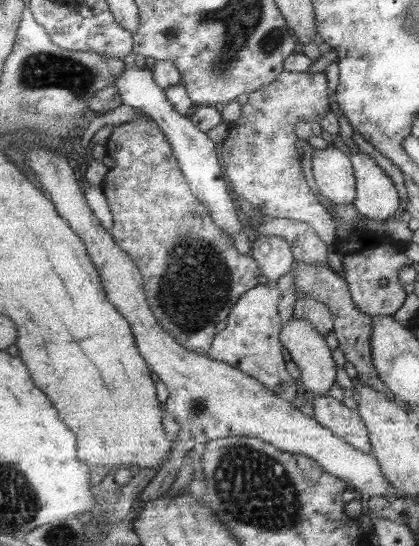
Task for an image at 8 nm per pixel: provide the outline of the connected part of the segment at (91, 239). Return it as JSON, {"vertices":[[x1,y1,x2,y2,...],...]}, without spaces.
{"vertices":[[33,143,28,147,30,153,28,149,25,150,25,163,30,167,27,167,26,171,34,171,36,177,32,178,51,197,50,201,57,206,58,213,69,222,70,229,84,242,85,249,100,274,101,284,105,286,108,300,121,312,121,317,129,322,129,329,137,339,137,349,142,358,149,364,150,369,154,370,155,377,166,386,168,398,165,409,178,425,176,436,171,438,170,453,164,465,141,490,138,500,140,503,134,503,132,513,137,512,136,509,142,502,152,501,166,493,190,450,200,449,207,441,230,436,260,438,280,451,312,458,326,473,346,481,351,485,351,492,362,498,371,495,382,496,386,493,403,497,400,492,396,493,393,485,386,479,376,458,347,444,312,416,302,414,290,402,265,389,248,374,234,369,234,366,226,365,225,362,213,361,205,355,190,352,174,342,174,338,161,329,160,323,149,308,140,270,101,226,97,217,94,217,93,210,86,203,85,194,76,185,74,173,66,163,67,159,58,153,50,153,44,146]]}

